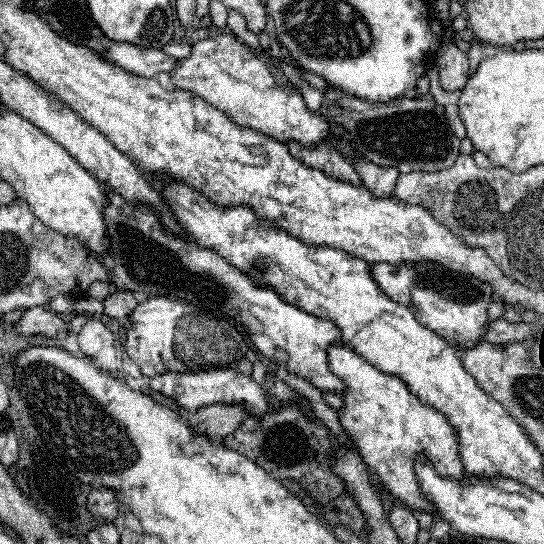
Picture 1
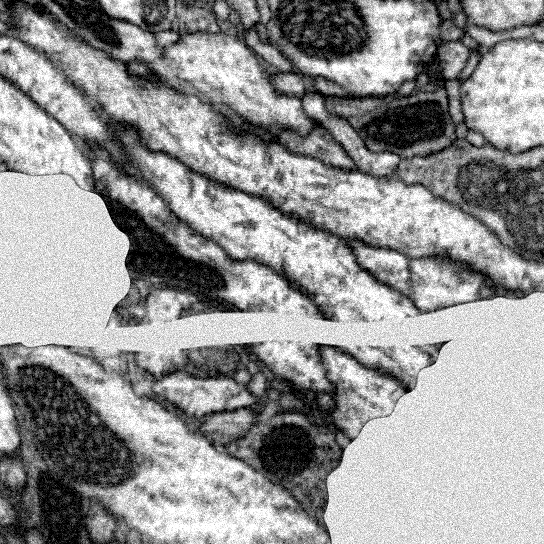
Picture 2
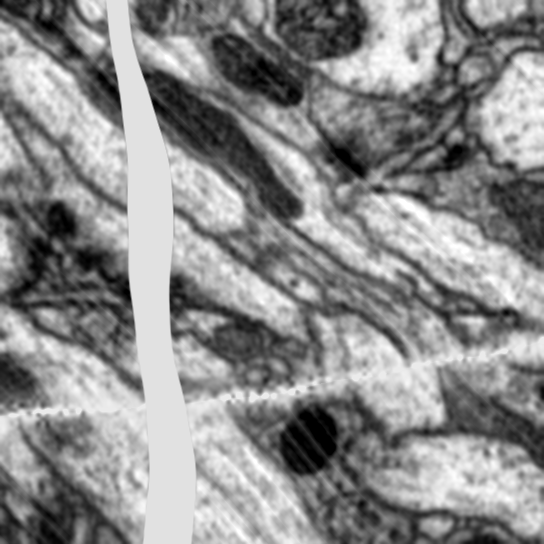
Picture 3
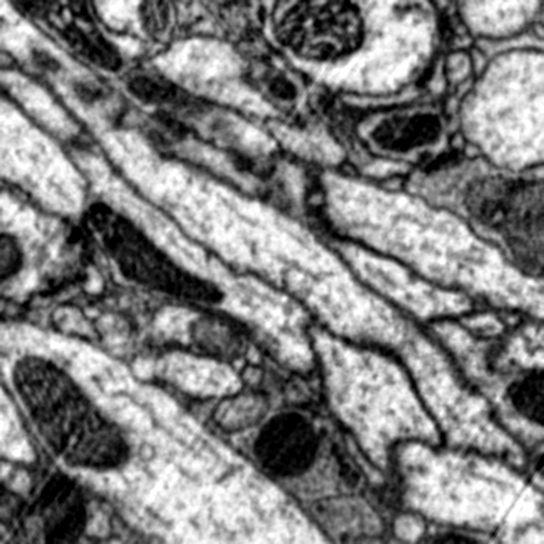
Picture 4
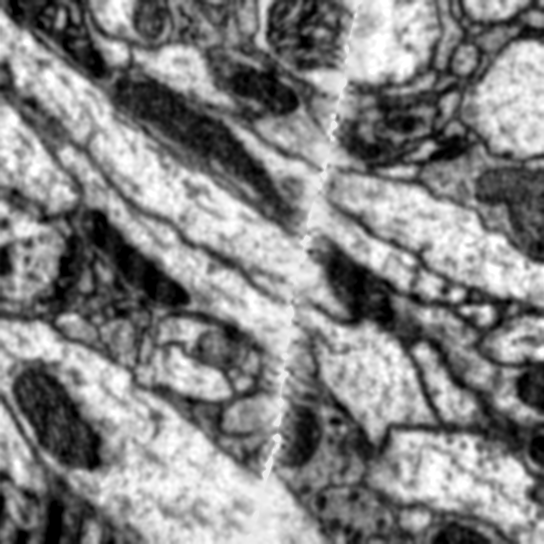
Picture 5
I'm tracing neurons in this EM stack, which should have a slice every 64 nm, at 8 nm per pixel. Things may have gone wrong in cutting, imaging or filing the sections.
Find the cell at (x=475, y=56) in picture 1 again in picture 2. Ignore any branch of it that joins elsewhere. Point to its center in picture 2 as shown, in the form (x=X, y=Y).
(x=472, y=63)

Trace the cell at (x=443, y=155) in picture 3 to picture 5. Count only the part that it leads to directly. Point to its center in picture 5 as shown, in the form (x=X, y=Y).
(x=429, y=149)

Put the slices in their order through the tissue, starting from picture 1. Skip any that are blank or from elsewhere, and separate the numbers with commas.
1, 2, 4, 5, 3

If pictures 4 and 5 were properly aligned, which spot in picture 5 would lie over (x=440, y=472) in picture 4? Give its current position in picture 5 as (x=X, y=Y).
(x=443, y=463)

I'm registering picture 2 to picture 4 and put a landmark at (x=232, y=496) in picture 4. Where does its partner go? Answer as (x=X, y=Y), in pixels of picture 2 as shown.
(x=232, y=503)

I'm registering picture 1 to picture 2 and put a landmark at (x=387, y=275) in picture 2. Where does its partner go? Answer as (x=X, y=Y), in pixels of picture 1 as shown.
(x=388, y=288)

